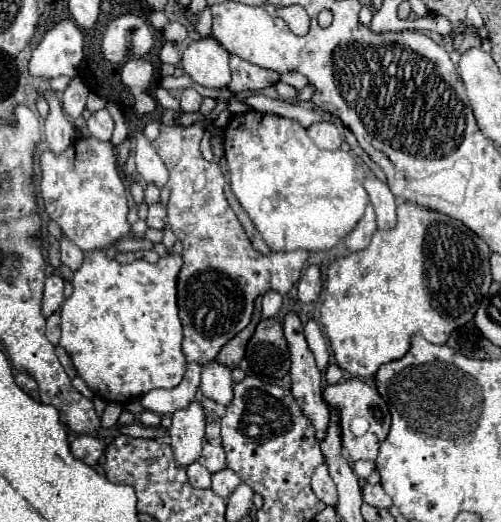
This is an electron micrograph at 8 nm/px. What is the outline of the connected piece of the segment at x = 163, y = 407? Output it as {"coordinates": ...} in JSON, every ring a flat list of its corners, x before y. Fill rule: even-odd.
{"coordinates":[[189,363,183,381,175,389,169,389,169,391,155,389,155,391,143,395,139,399,139,403,145,409,155,411,159,415,167,415,167,413,173,413,177,409,183,409,195,399,195,391,199,387,199,373,201,373,201,365]]}

